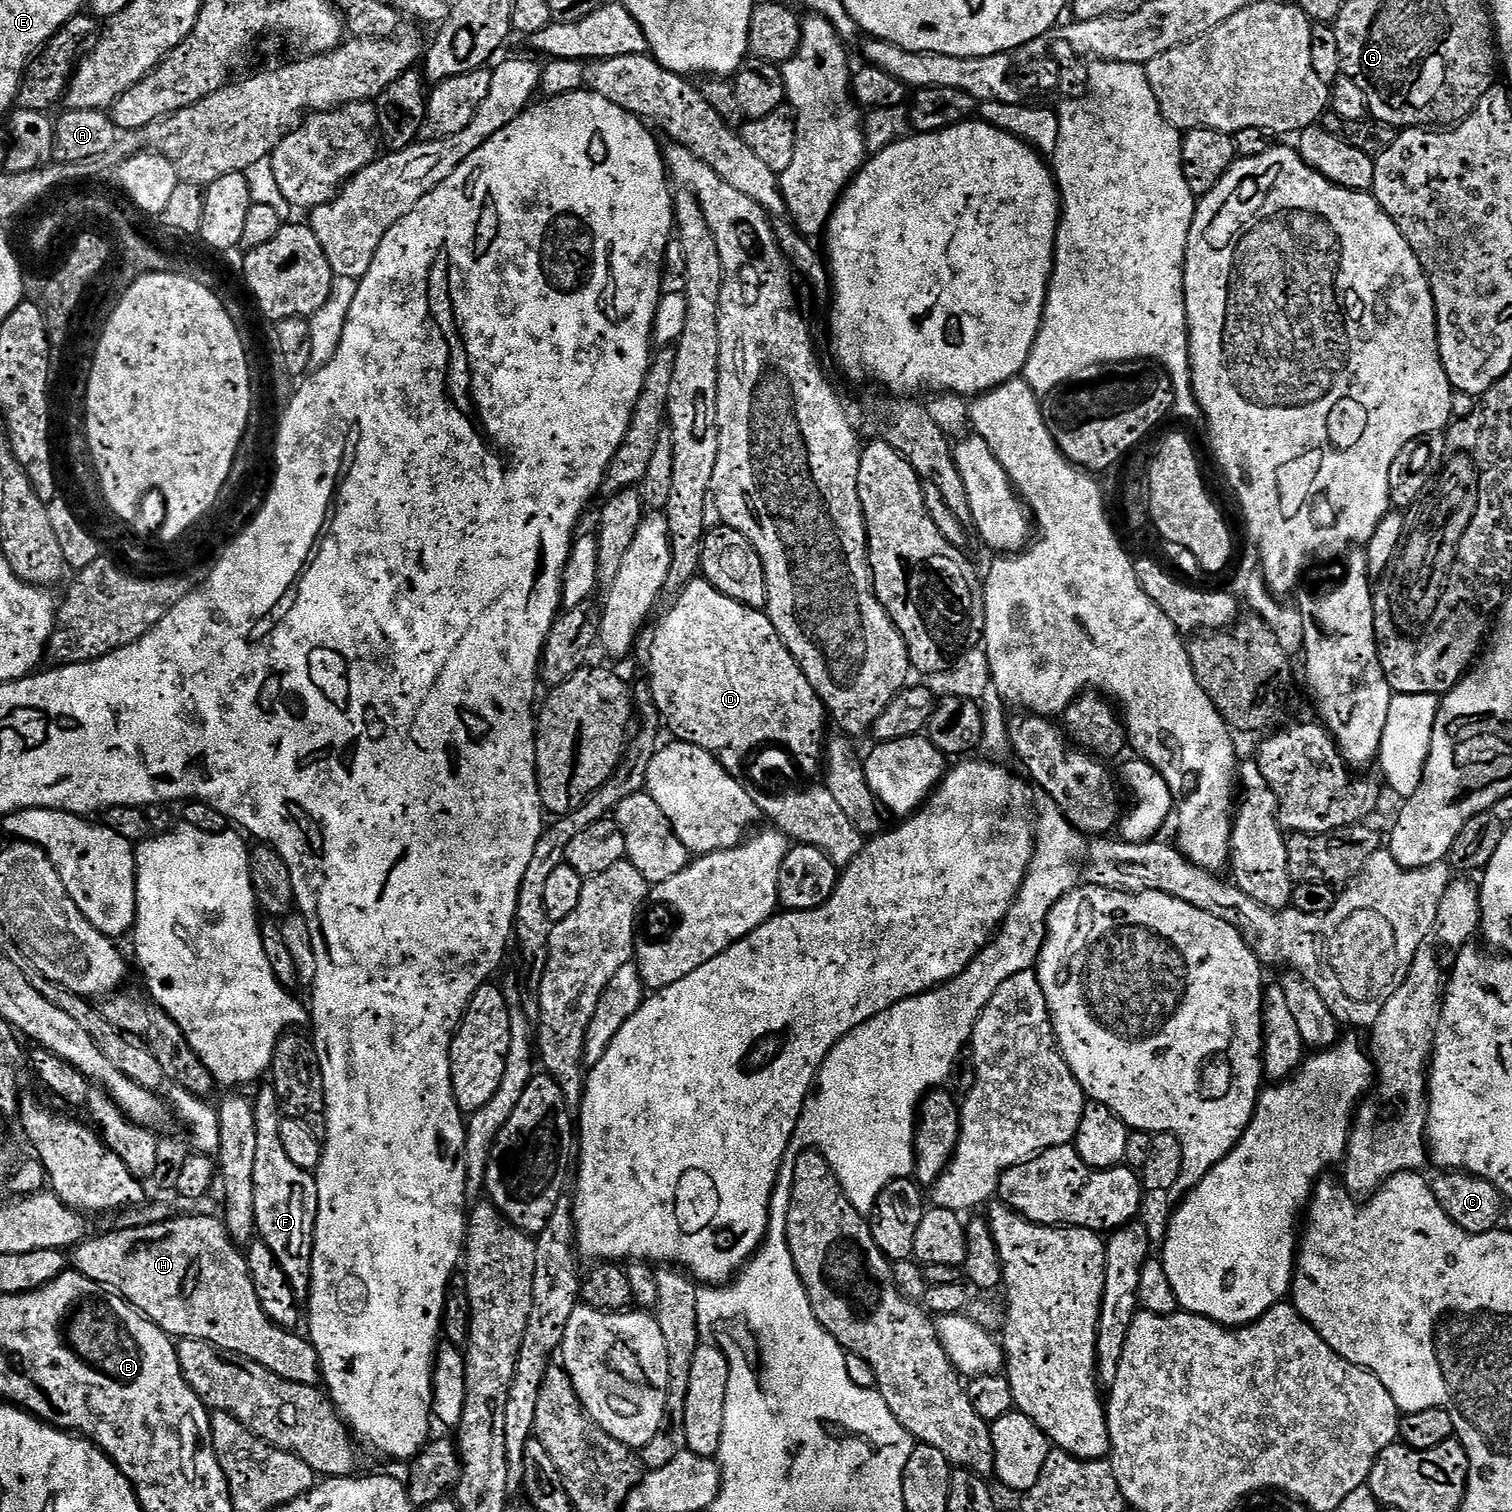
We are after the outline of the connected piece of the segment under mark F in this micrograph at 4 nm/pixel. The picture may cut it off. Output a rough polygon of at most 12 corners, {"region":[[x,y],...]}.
{"region":[[278,1094],[258,1126],[254,1214],[296,1299],[312,1286],[318,1186],[290,1162]]}

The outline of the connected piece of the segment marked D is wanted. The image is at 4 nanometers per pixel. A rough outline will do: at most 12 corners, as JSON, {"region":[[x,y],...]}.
{"region":[[710,582],[638,637],[679,743],[732,776],[826,709],[767,611]]}

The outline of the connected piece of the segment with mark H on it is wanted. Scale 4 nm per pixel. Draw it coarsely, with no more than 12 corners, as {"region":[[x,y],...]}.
{"region":[[212,1216],[117,1227],[71,1267],[173,1338],[317,1387]]}

